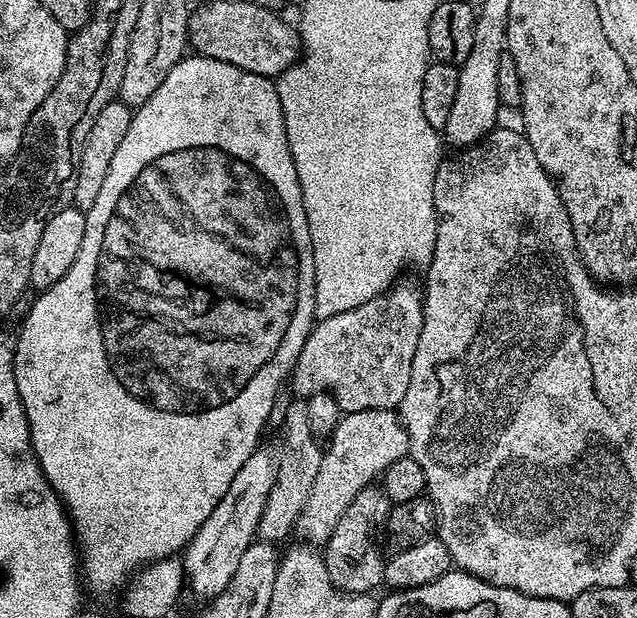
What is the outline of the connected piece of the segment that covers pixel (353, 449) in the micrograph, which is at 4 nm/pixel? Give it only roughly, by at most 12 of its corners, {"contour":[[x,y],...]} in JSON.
{"contour":[[396,409],[328,435],[296,537],[324,544],[409,437]]}

